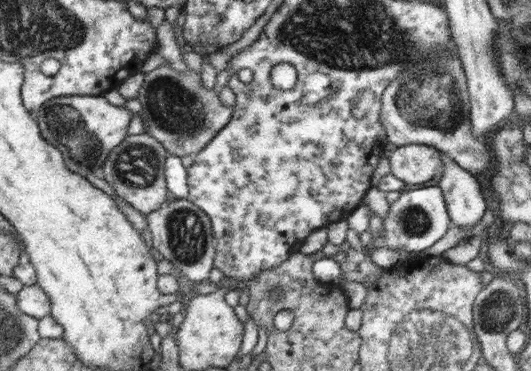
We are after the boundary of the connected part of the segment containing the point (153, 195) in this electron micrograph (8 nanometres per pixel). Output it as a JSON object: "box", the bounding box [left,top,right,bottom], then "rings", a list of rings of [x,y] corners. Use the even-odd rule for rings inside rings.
{"box":[103,131,168,215],"rings":[[[146,131],[141,135],[128,136],[126,141],[114,149],[103,165],[103,175],[115,193],[122,196],[138,211],[148,215],[166,201],[166,187],[162,177],[162,163],[168,155],[160,143]]]}

